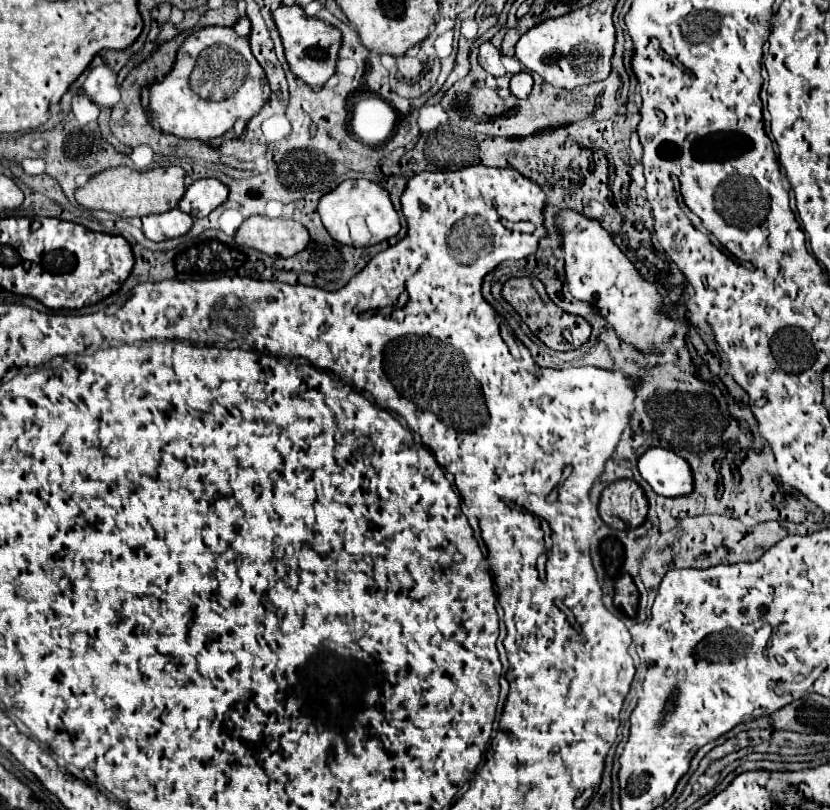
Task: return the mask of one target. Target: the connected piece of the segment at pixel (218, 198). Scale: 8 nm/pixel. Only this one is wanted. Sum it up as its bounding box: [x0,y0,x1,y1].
[178,179,228,219]

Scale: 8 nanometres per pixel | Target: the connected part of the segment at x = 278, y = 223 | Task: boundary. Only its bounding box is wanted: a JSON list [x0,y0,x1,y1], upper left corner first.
[234,215,308,257]

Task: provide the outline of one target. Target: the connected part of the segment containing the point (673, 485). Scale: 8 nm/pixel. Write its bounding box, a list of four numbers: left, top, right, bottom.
[638,447,694,497]

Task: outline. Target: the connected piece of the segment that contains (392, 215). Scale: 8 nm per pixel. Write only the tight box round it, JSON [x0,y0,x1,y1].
[318,179,400,247]

